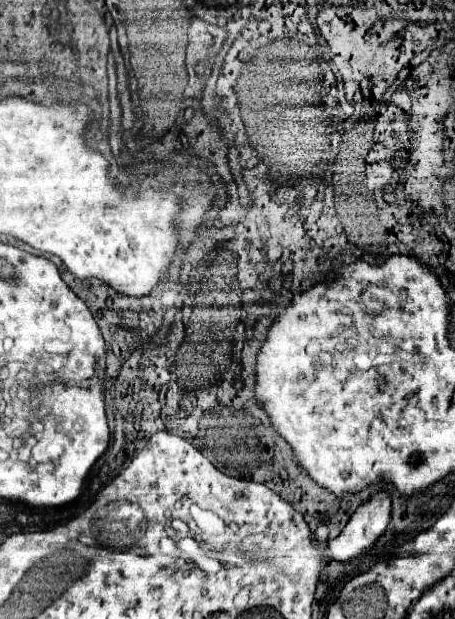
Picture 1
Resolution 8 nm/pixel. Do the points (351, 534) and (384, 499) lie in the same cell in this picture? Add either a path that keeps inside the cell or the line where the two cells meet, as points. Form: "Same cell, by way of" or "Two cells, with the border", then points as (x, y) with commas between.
Same cell, by way of (383, 499)

